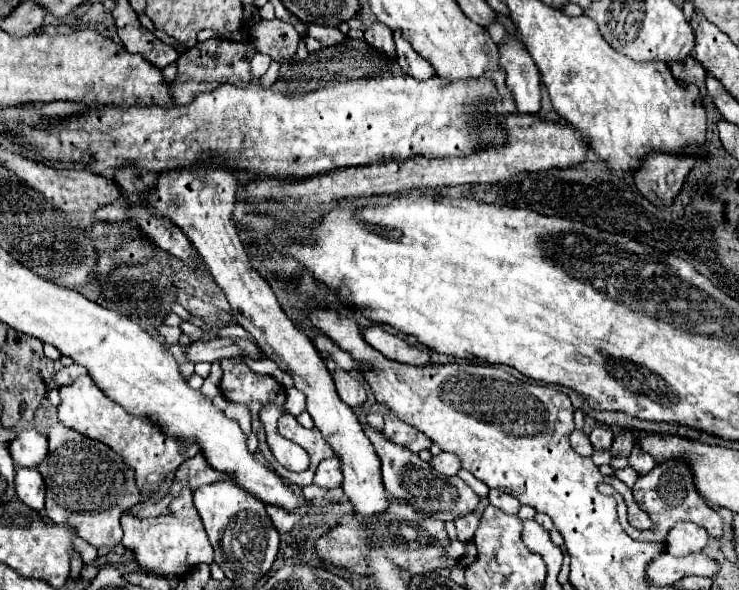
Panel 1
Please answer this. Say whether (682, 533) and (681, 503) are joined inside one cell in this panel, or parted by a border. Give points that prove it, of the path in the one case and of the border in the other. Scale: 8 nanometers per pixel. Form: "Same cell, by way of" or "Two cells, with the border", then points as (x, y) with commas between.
Two cells, with the border (665, 542), (668, 533), (681, 522), (692, 522), (700, 527), (704, 527), (709, 533), (709, 538)

